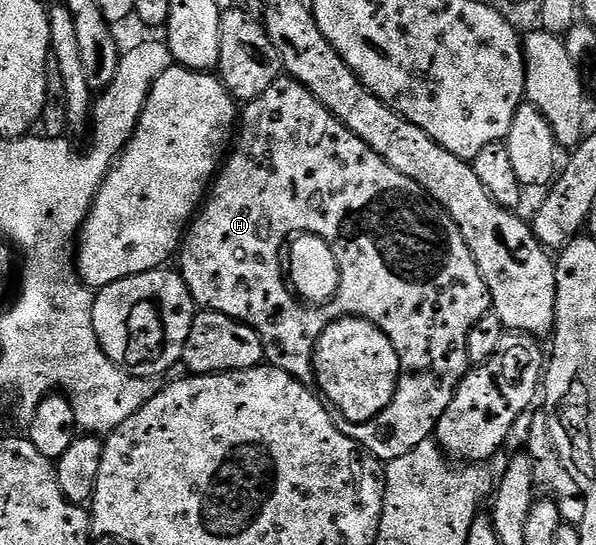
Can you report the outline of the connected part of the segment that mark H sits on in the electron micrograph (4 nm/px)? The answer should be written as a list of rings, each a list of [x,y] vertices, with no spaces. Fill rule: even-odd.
[[[288,78],[276,80],[267,90],[263,90],[263,94],[259,94],[259,98],[250,100],[244,105],[239,116],[239,131],[236,133],[235,143],[232,145],[227,159],[220,165],[203,207],[190,223],[183,237],[183,243],[179,249],[179,260],[180,256],[181,277],[183,282],[187,282],[193,303],[197,305],[198,309],[227,314],[227,318],[251,326],[251,330],[255,330],[255,334],[259,334],[259,338],[263,342],[265,360],[272,367],[291,374],[301,384],[312,385],[314,383],[313,355],[316,352],[316,342],[327,326],[331,326],[335,321],[345,317],[361,317],[373,323],[390,339],[392,346],[398,352],[401,363],[401,376],[398,378],[398,386],[390,405],[383,410],[381,415],[371,418],[365,424],[349,422],[339,411],[333,412],[335,426],[339,430],[343,430],[343,434],[347,434],[347,438],[359,442],[359,446],[363,446],[372,456],[376,456],[382,462],[403,458],[403,454],[411,454],[411,450],[415,450],[415,446],[419,446],[419,442],[430,439],[436,433],[439,418],[443,418],[447,406],[451,406],[451,398],[457,392],[461,380],[471,371],[467,336],[471,334],[475,324],[484,316],[490,315],[491,312],[487,282],[483,282],[483,274],[479,274],[479,266],[475,262],[459,226],[455,226],[453,219],[429,197],[429,193],[425,189],[420,188],[411,178],[407,178],[407,174],[399,174],[399,170],[395,170],[395,166],[387,166],[387,162],[383,162],[383,158],[379,158],[379,154],[375,154],[375,150],[371,150],[371,146],[367,146],[367,142],[363,142],[363,138],[359,138],[351,130],[347,130],[347,126],[343,126],[343,122],[339,122],[339,118],[331,115],[327,106],[323,106],[323,102],[319,102],[319,98],[315,98],[315,94],[311,94],[311,90],[304,88],[297,80]],[[302,234],[320,236],[322,240],[327,241],[335,254],[335,262],[339,270],[337,293],[324,304],[313,307],[306,306],[292,287],[287,286],[287,264],[283,257],[286,255],[287,245],[290,241]]]

